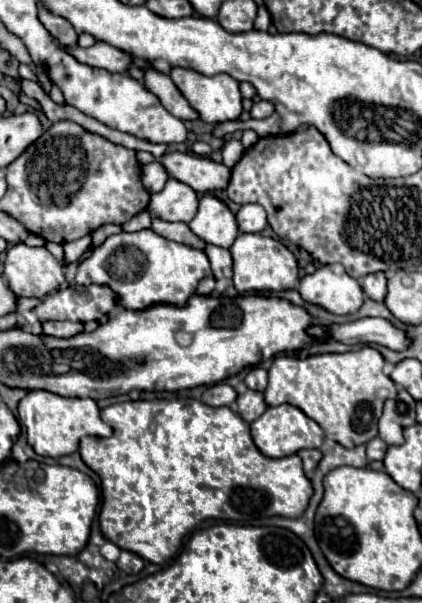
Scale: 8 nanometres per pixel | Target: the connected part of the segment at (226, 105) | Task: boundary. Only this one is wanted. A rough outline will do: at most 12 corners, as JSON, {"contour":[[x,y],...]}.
{"contour":[[185,68],[169,76],[203,122],[241,116],[239,82]]}

